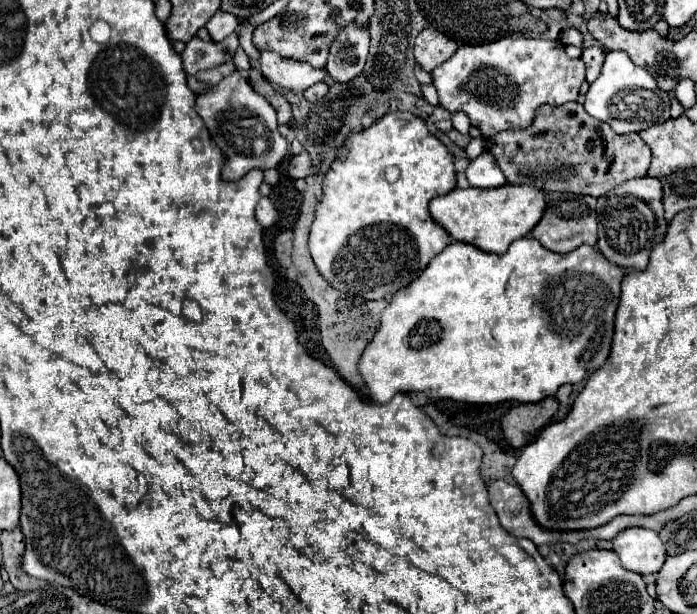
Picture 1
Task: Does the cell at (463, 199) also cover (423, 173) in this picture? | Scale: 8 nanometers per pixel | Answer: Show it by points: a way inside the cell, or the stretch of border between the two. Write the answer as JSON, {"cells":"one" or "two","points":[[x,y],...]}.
{"cells":"two","points":[[429,210],[429,203],[435,197],[444,196],[444,194],[449,194],[450,192],[452,192],[452,190],[454,190],[454,188],[457,188]]}

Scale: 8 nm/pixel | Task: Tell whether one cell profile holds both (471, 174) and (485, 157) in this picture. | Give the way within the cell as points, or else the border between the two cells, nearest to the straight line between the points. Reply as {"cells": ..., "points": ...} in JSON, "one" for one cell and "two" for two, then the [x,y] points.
{"cells":"one","points":[[478,165]]}

